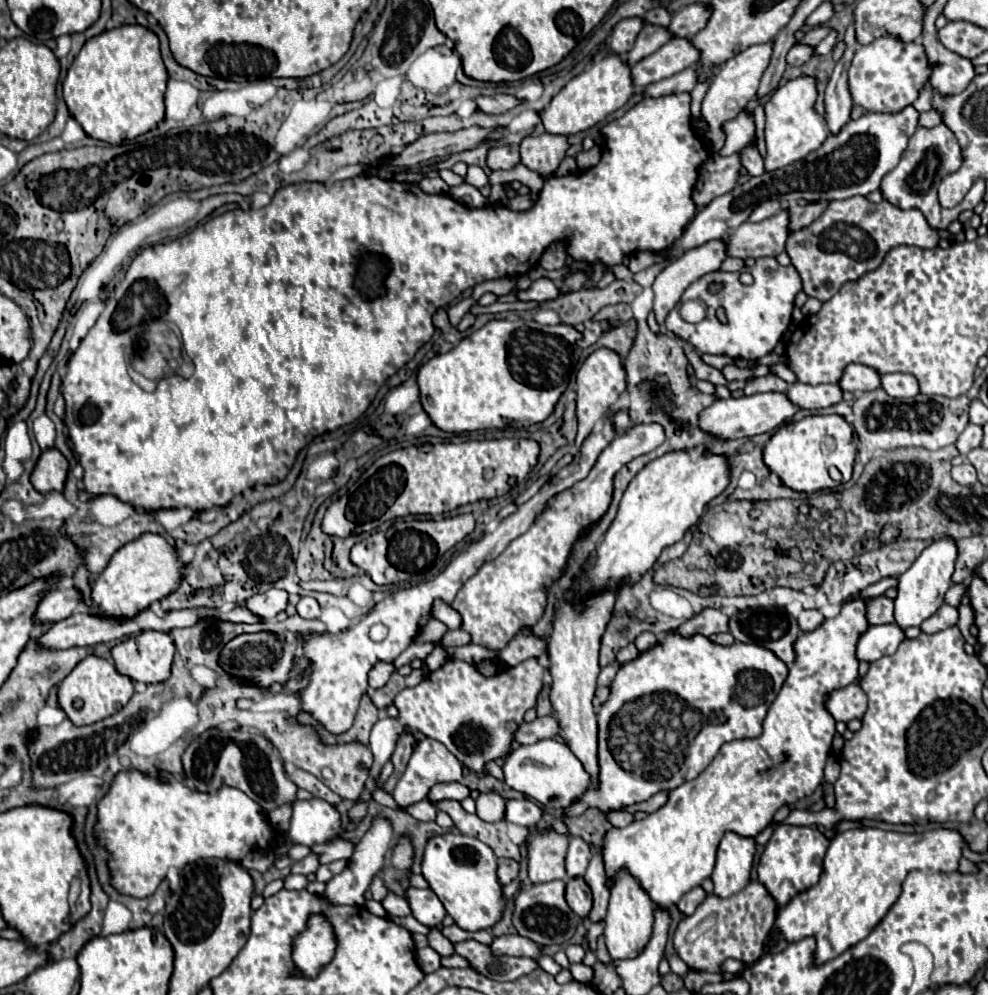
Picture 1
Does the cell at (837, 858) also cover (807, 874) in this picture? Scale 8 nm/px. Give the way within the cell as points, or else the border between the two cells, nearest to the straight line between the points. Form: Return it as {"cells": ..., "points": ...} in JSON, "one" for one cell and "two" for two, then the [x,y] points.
{"cells":"two","points":[[793,898],[797,896],[797,893],[805,892],[805,889],[812,888],[812,886],[818,883],[823,872],[823,861],[830,845],[830,838]]}

